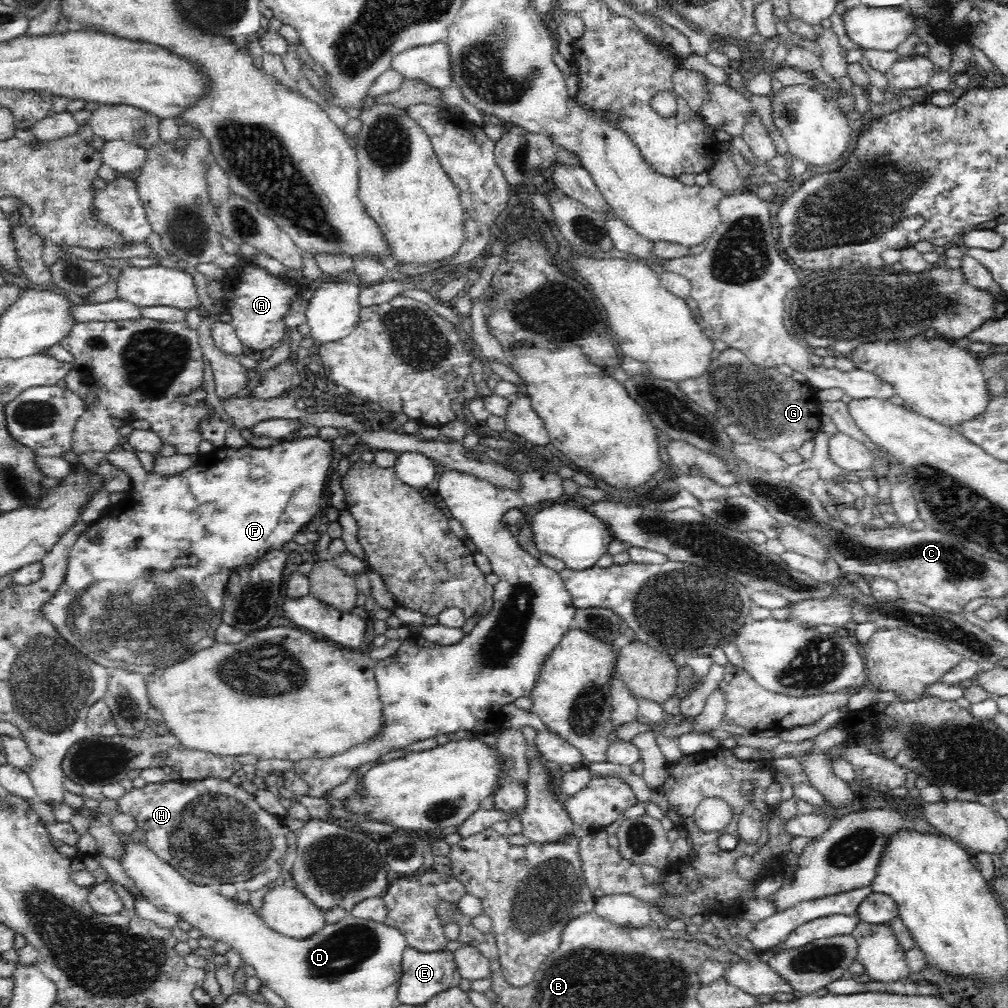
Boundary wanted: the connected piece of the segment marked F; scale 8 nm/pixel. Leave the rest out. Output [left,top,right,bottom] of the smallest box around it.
[44,437,336,675]

